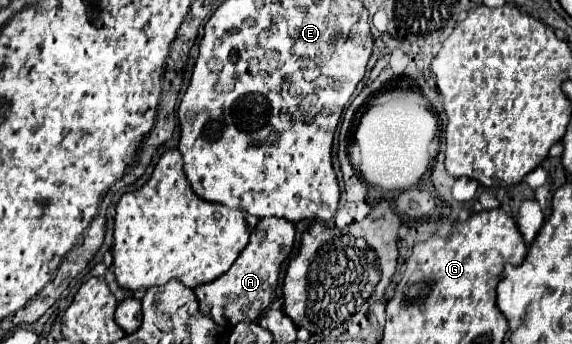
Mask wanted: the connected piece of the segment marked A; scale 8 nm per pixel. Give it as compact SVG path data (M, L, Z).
M281 218L259 220L257 228L251 232L249 244L241 256L233 262L233 268L209 284L195 288L201 312L205 312L215 324L223 328L233 328L239 322L257 322L265 308L275 300L275 290L279 284L281 264L289 258L295 244L295 224Z

